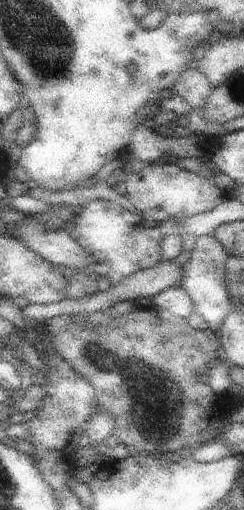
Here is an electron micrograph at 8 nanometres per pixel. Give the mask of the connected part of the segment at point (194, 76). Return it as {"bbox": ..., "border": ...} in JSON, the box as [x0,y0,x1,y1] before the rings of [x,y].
{"bbox":[170,67,213,109],"border":[[[189,67],[170,90],[195,109],[203,108],[212,96],[213,88],[199,67]]]}

